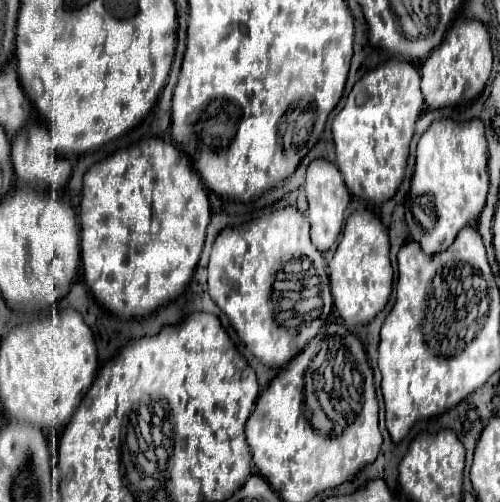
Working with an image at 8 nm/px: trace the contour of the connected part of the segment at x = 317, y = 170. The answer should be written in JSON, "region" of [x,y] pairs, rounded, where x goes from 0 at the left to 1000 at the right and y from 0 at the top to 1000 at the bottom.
{"region":[[[626,319],[614,335],[614,359],[610,359],[610,386],[614,386],[614,402],[618,402],[618,418],[614,418],[614,434],[622,442],[622,482],[626,490],[650,506],[674,478],[674,470],[686,458],[686,442],[690,442],[690,418],[698,410],[698,382],[690,378],[682,343],[674,339],[670,327],[654,323],[654,319]]]}

